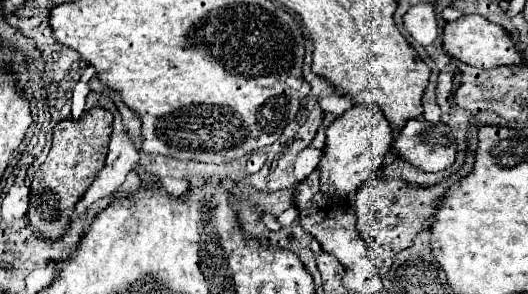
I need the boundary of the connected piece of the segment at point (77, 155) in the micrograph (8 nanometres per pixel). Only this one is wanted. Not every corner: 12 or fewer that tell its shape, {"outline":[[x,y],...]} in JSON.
{"outline":[[112,113],[54,127],[32,179],[30,227],[48,243],[104,167]]}

